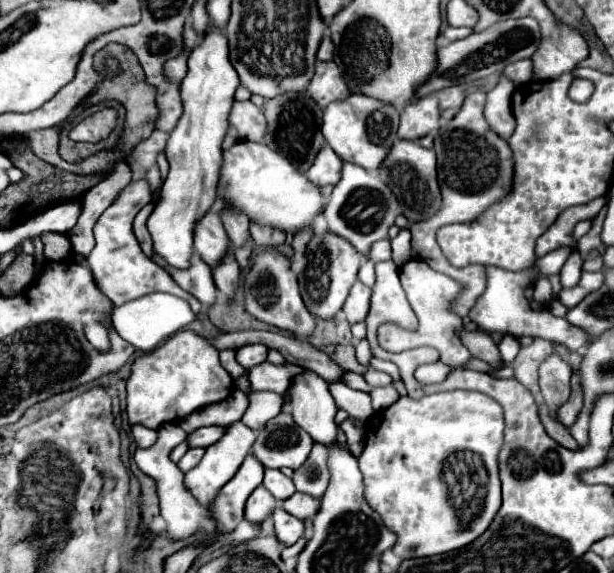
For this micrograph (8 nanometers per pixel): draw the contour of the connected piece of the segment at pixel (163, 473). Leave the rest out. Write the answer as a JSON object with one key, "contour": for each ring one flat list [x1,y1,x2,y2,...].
{"contour":[[166,422,158,428,158,440,150,446,150,448,140,448,134,454,134,460,138,464,138,468,146,474,150,474,156,484,158,484,158,498,160,498,160,516,164,518,164,522,168,524,166,530,170,534,170,538,186,538,190,534,194,534,198,528,202,528,202,524,212,524,210,516,206,514,206,510,196,502,196,498,192,498,190,490,184,486,184,472,178,470,178,466,170,460,170,452,174,446,178,446,180,442,186,440,184,430,176,424,176,422]]}

